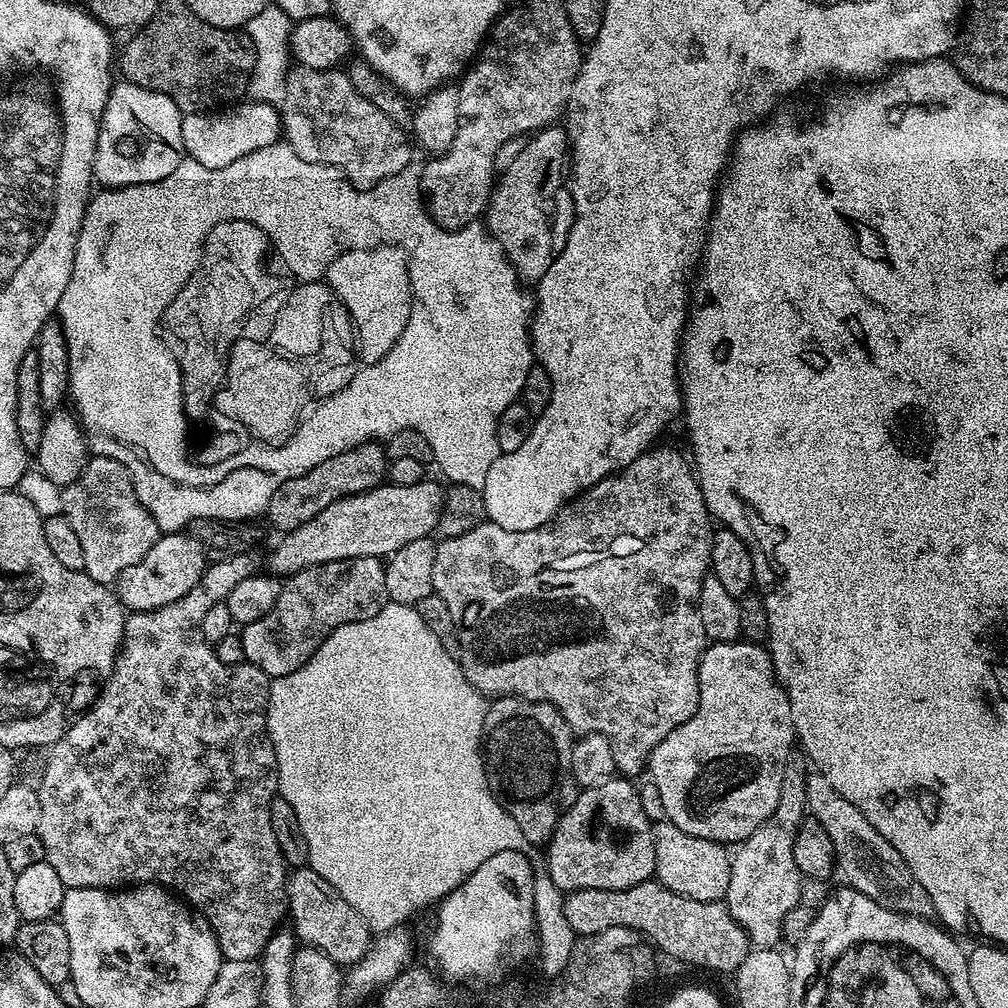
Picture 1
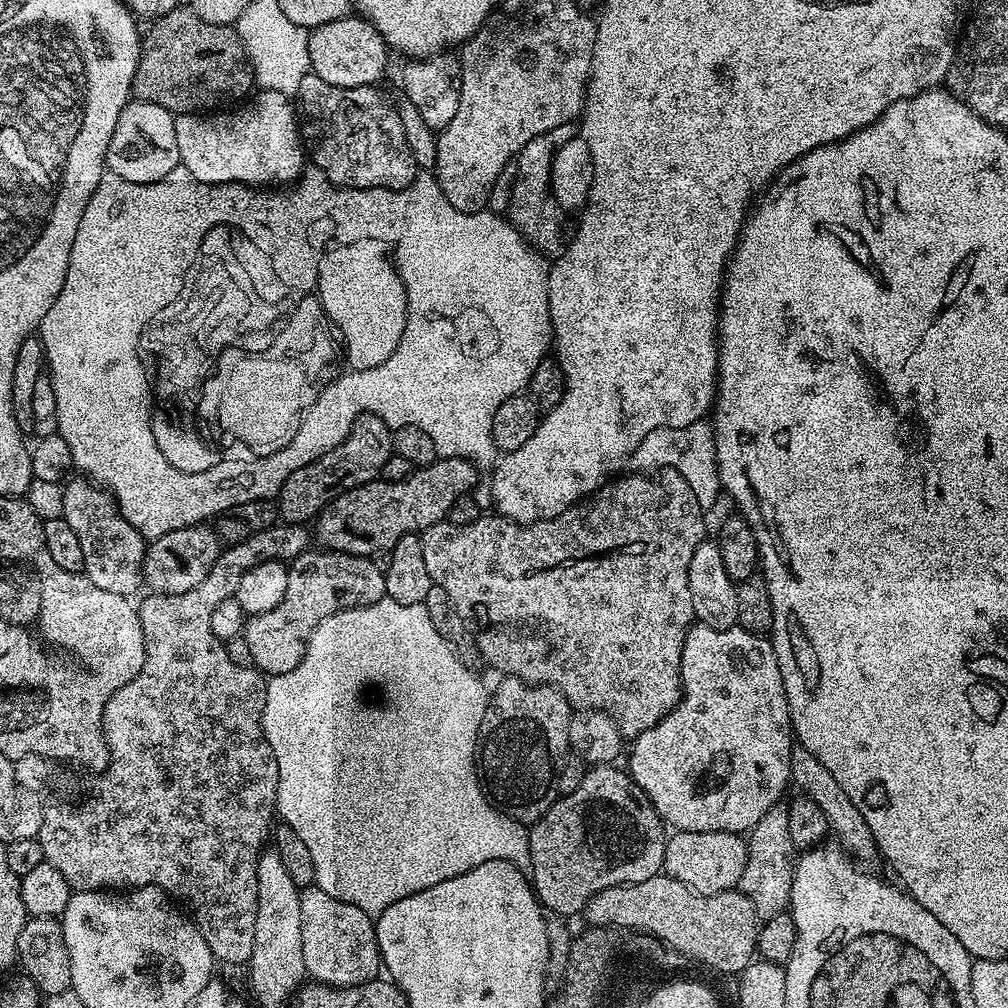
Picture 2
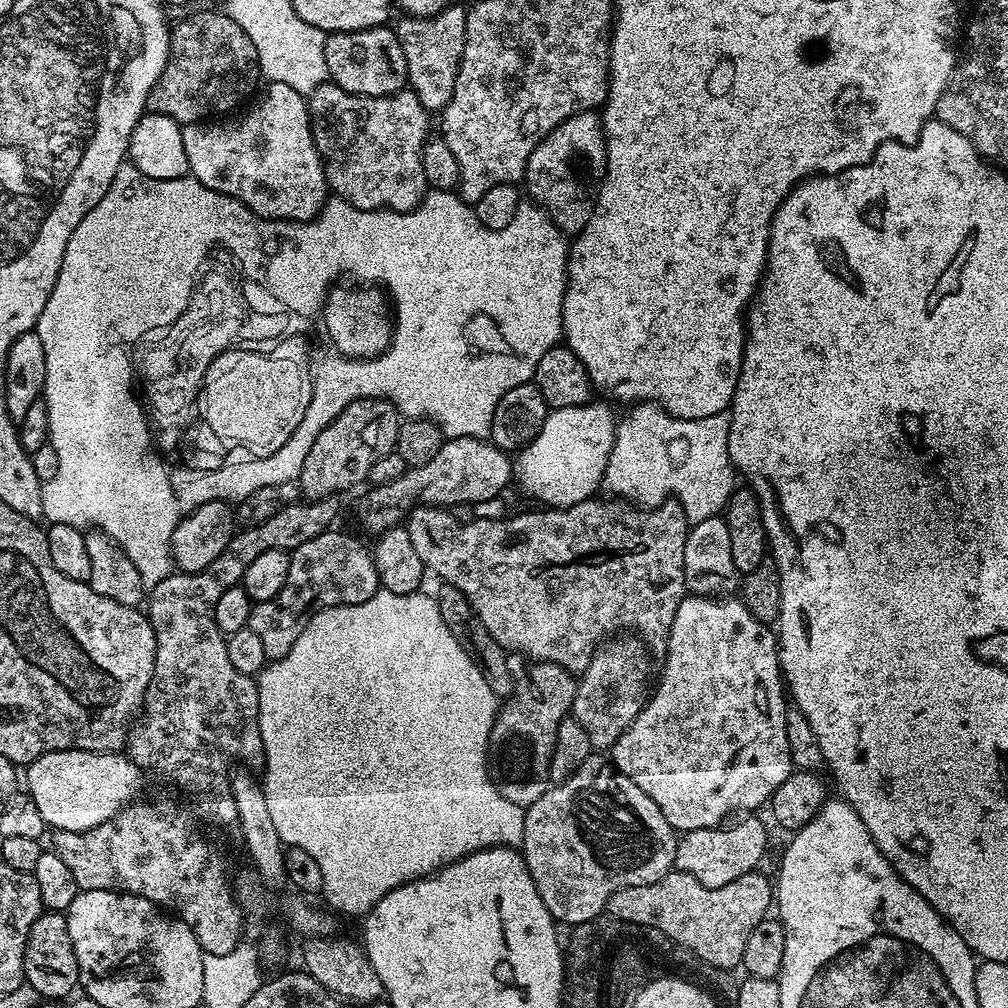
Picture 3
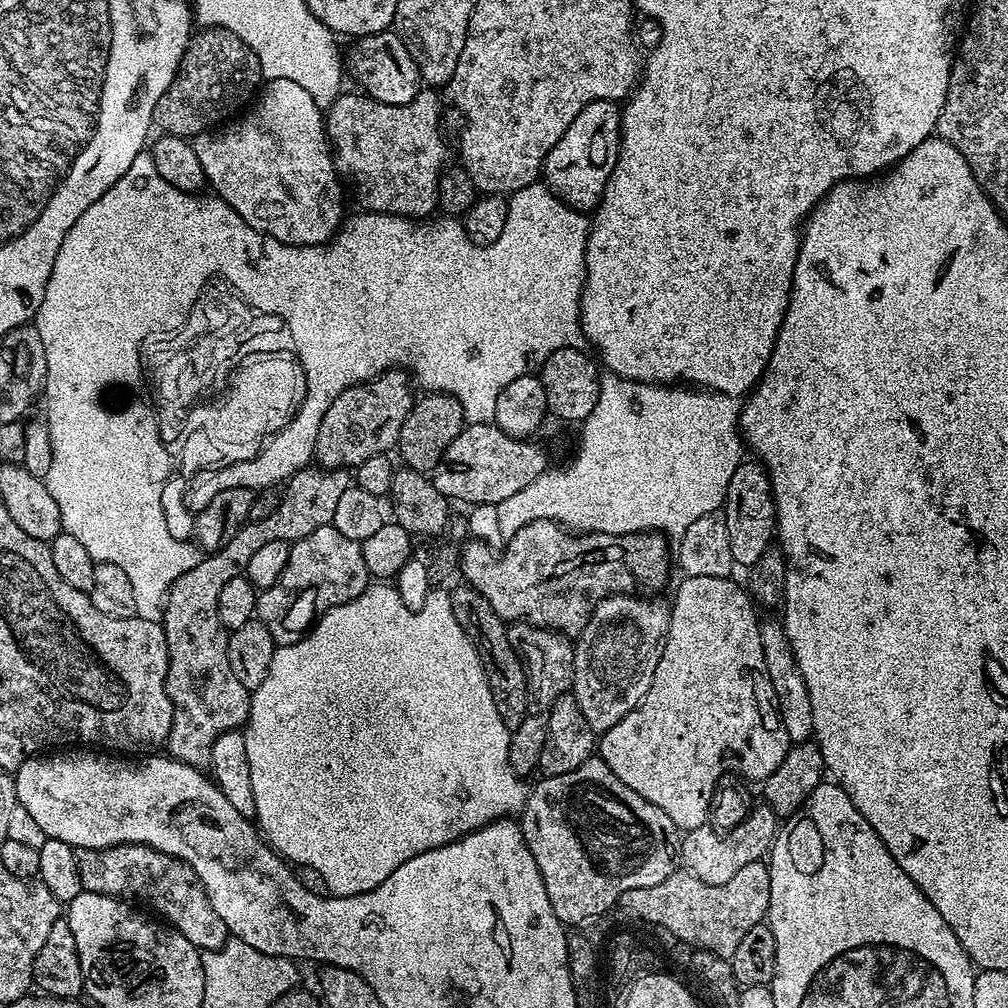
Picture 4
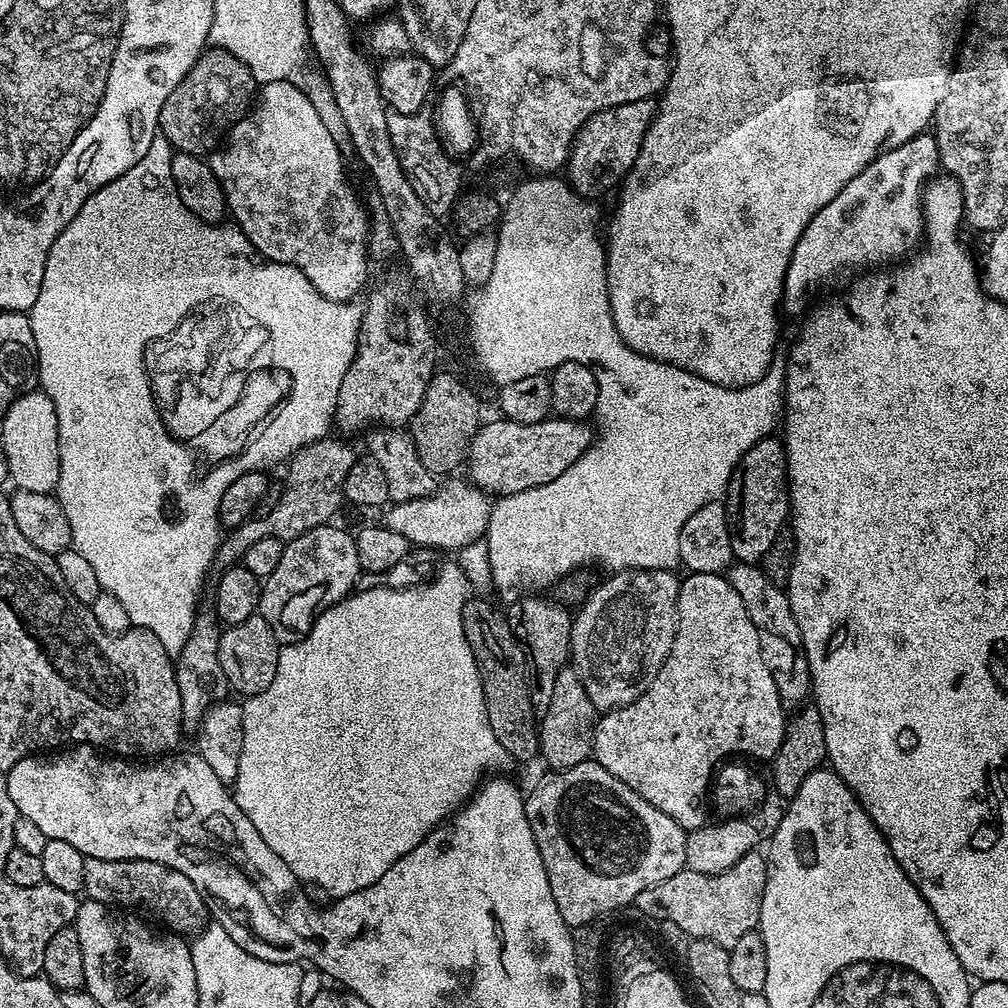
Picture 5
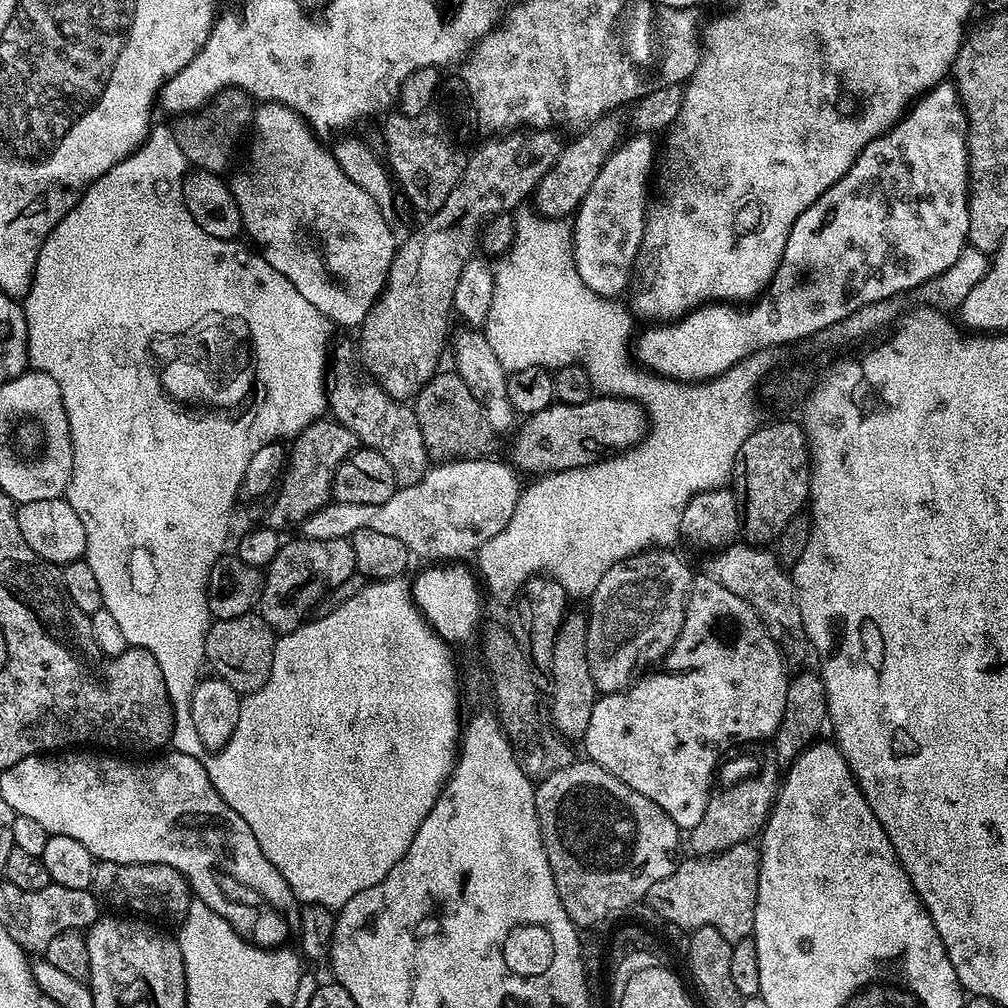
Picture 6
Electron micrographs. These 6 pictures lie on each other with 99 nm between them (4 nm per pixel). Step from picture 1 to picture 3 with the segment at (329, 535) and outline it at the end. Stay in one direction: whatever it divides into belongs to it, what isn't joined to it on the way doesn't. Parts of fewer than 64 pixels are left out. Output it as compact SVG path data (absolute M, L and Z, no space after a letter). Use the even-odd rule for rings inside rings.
M448 438L444 445L434 454L430 462L426 462L417 468L408 468L402 478L394 482L377 484L369 487L368 493L360 500L356 512L360 515L360 524L371 534L385 532L388 528L397 527L407 517L413 508L421 504L431 504L433 506L451 506L456 503L468 503L481 506L492 500L507 484L511 485L514 480L514 460L509 453L496 447L488 438Z

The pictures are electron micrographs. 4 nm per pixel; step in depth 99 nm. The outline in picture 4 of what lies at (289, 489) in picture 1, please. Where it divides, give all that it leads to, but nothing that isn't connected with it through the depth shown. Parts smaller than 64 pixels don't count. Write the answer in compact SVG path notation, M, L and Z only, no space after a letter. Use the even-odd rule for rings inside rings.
M389 370L383 372L381 376L367 380L365 384L355 384L346 390L342 390L342 394L338 394L338 398L334 398L334 402L330 402L330 406L322 418L322 426L318 426L315 463L321 468L355 470L359 464L366 462L366 458L391 453L391 448L393 451L397 447L402 422L406 422L414 403L411 387L413 388L413 385L410 383L410 376L407 371Z

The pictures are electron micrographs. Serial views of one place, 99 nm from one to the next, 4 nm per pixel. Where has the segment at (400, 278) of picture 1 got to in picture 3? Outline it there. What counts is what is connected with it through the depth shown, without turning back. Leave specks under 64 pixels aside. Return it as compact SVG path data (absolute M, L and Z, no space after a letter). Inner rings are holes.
M333 287L324 301L323 320L325 335L328 337L329 343L334 344L335 348L333 349L339 355L348 359L371 360L380 356L391 344L394 327L392 310L387 297L384 298L382 295L370 290L344 290L340 287Z

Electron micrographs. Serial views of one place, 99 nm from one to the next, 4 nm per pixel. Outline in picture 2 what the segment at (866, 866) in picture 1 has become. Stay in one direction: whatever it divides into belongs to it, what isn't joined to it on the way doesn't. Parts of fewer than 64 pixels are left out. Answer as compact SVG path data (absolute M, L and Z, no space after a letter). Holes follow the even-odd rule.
M797 743L792 745L790 774L792 775L791 783L797 784L800 787L799 791L803 795L809 796L822 809L822 814L826 814L826 822L831 835L833 837L836 835L835 839L857 861L865 862L864 860L877 859L876 840L872 836L870 826L866 826L866 818L862 818L862 814L858 814L858 806L854 806L854 802L850 802L850 798L842 790L842 786L838 786L834 774L830 774L830 770L826 770L826 766L822 766L822 762L818 762L818 758L814 758L814 754L810 754L810 750L806 750Z

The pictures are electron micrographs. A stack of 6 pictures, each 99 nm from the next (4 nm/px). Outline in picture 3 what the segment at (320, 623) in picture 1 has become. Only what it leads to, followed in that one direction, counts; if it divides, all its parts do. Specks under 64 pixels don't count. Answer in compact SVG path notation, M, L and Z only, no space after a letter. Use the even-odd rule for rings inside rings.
M336 531L323 532L318 534L318 538L310 538L310 542L302 542L302 546L293 548L290 574L286 574L280 593L274 599L261 600L253 607L247 627L258 634L269 661L290 654L290 646L298 642L298 634L302 634L306 622L314 613L339 604L366 602L366 598L381 591L369 545L364 545L348 532Z

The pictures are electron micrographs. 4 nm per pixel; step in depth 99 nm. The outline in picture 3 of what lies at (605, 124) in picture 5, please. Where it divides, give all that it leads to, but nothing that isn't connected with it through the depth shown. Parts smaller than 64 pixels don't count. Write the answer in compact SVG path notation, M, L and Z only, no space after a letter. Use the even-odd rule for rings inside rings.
M599 111L579 112L566 122L554 126L546 138L534 146L526 162L522 181L523 187L533 201L545 208L548 215L565 234L581 232L592 213L593 201L584 197L584 184L576 173L575 164L585 160L596 174L603 173L606 163L606 142L604 141L604 121Z

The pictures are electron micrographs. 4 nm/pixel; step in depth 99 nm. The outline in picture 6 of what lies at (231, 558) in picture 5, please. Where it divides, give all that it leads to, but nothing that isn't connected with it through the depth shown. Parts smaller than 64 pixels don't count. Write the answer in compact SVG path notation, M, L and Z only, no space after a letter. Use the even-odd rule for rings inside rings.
M331 418L315 420L304 432L299 432L291 441L288 467L275 493L276 505L268 512L267 527L285 530L291 524L300 526L310 514L325 508L332 500L332 483L338 466L357 447L356 436L348 427Z

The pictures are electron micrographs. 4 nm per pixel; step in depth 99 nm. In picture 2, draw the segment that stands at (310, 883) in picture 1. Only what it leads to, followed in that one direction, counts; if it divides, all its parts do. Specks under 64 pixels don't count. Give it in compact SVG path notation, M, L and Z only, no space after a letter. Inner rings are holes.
M315 886L305 887L301 891L300 905L302 906L302 962L305 973L313 981L334 988L349 988L365 984L367 980L377 979L381 975L382 957L376 941L376 926L369 913L358 910L358 906L350 906L350 902L330 898L326 890Z

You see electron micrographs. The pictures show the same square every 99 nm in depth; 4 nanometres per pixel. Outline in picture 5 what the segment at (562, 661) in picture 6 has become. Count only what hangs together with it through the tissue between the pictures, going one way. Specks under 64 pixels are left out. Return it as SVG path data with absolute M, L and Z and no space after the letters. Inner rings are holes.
M565 666L550 682L552 693L548 696L548 709L542 712L538 720L540 729L539 755L549 764L549 769L573 768L592 756L592 729L597 711L582 686L582 678L576 669Z

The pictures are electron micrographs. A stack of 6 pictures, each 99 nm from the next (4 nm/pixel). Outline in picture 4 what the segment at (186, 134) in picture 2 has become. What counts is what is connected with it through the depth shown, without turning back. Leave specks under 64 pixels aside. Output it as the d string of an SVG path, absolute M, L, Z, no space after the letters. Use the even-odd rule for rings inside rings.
M286 78L268 80L247 111L215 130L191 137L190 143L198 162L202 162L205 181L210 188L212 184L211 191L255 230L283 244L313 243L312 212L340 212L344 208L345 189L332 161L325 113L298 82L286 82Z

